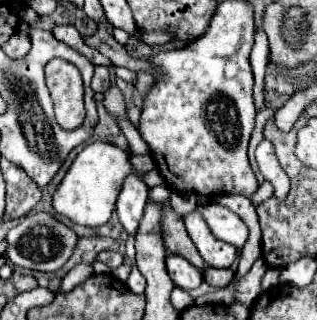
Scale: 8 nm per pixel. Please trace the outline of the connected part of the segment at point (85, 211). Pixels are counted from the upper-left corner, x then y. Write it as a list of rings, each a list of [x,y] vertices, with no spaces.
[[[101,141],[87,145],[83,151],[77,153],[75,161],[71,163],[69,171],[65,173],[63,181],[57,185],[57,191],[53,193],[55,213],[85,227],[99,227],[107,223],[111,219],[111,213],[115,211],[115,203],[121,191],[123,179],[129,173],[131,173],[129,157],[119,147],[111,143],[101,143]]]

